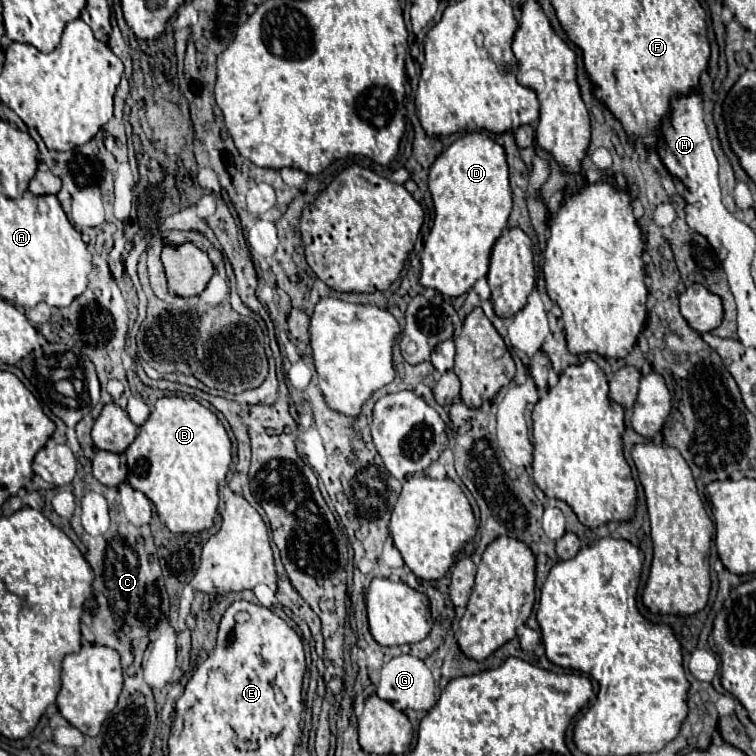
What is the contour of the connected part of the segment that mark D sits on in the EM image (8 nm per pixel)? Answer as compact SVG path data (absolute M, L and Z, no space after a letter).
M471 131L461 135L431 165L429 191L435 205L435 221L425 241L425 251L421 257L423 263L421 285L433 287L449 297L459 297L467 293L477 279L487 275L493 243L507 227L507 217L511 213L511 189L509 189L509 169L507 169L505 149L481 131Z

